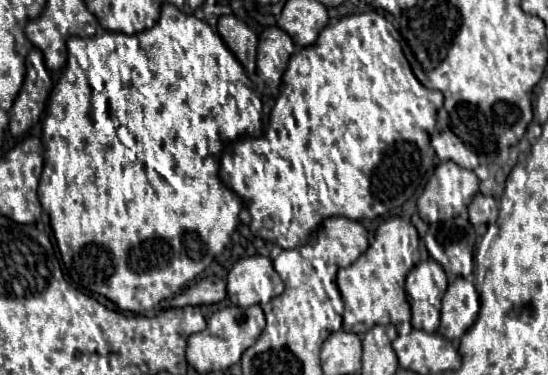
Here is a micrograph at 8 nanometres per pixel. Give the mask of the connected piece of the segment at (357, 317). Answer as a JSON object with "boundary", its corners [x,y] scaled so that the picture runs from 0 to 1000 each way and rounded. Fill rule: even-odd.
{"boundary":[[[714,581],[688,608],[681,651],[641,709],[619,715],[615,768],[626,789],[626,880],[644,891],[666,891],[688,864],[732,864],[746,859],[750,821],[739,795],[739,736],[766,696],[766,632],[754,597]]]}

